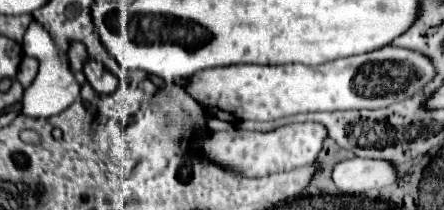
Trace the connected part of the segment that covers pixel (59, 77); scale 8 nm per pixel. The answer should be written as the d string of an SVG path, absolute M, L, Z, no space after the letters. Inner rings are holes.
M31 21L31 25L25 31L23 37L23 51L25 55L31 55L39 61L39 73L35 77L35 81L25 89L23 95L23 109L21 113L27 117L37 117L37 119L47 119L49 115L57 115L59 111L65 111L71 103L75 103L79 99L79 83L73 75L73 69L69 67L69 63L63 59L63 53L59 49L59 45L55 43L53 35L43 29L43 25L39 21Z

